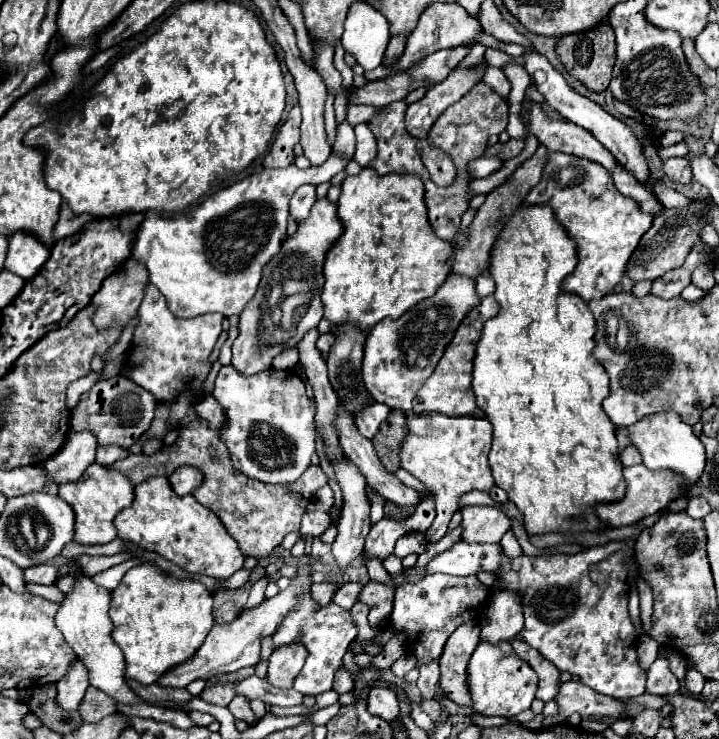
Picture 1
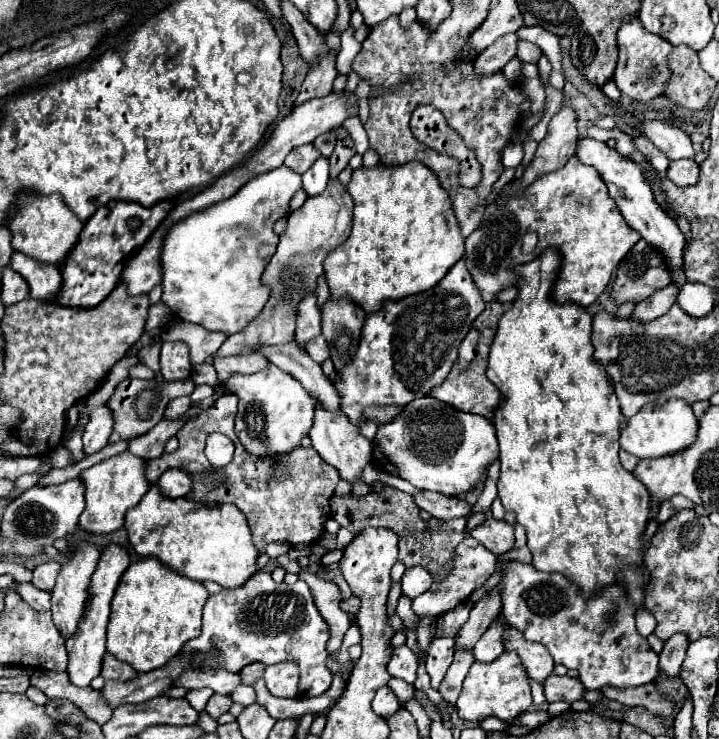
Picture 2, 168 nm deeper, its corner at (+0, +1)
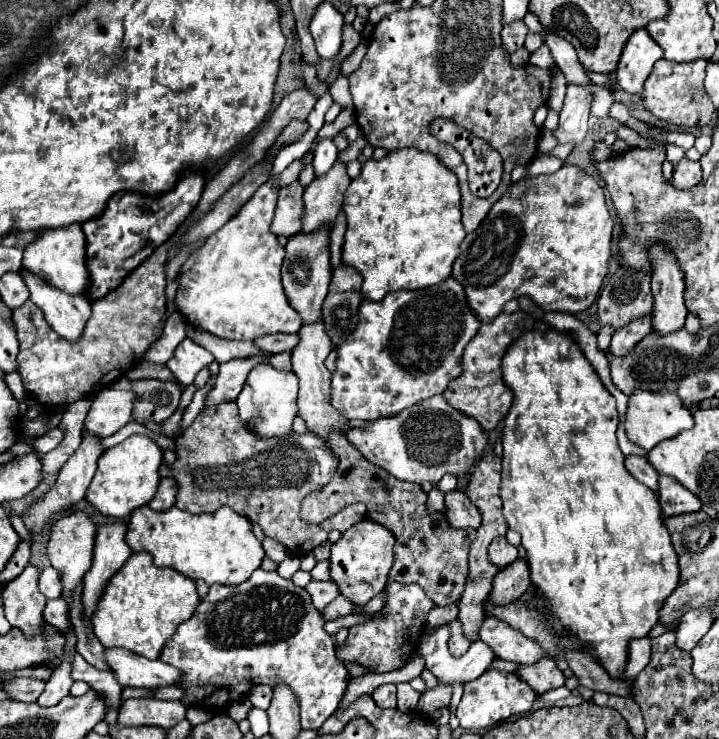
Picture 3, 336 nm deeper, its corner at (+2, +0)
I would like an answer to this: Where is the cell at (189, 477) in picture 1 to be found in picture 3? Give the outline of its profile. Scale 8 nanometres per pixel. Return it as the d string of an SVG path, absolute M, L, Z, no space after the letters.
M161 478L157 494L149 502L149 506L153 510L167 510L167 508L171 508L175 504L175 494L177 494L175 478Z

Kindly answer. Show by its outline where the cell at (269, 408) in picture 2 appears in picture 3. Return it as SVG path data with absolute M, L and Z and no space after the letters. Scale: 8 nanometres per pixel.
M259 364L249 372L249 378L237 396L239 416L243 424L257 438L283 438L293 434L293 420L297 416L297 378L293 372L283 372L267 364Z

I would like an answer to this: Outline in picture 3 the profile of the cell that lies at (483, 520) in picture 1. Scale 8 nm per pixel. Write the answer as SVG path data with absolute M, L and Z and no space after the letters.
M495 538L489 544L489 558L495 566L505 568L507 564L517 560L517 548L513 544L509 544L505 538Z

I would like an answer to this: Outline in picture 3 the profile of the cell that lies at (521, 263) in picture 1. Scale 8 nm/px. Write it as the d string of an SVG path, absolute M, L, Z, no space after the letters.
M529 330L523 332L517 340L511 342L507 348L503 360L501 360L501 376L505 386L513 392L513 406L509 414L505 416L505 428L501 434L503 440L503 470L501 470L501 500L503 500L503 516L507 520L507 526L521 534L521 544L527 550L527 564L531 570L531 582L539 588L541 594L547 596L551 602L551 608L555 610L555 616L561 620L561 624L569 630L573 630L583 642L595 648L599 664L607 668L609 674L615 674L619 678L619 670L623 670L623 662L627 662L627 642L631 638L647 636L647 632L657 624L657 612L663 606L663 598L675 590L679 582L679 566L677 566L677 554L671 546L671 538L667 528L661 520L659 510L659 498L653 490L631 478L627 468L623 466L625 456L621 454L615 438L617 430L617 408L615 398L601 382L599 374L591 366L591 362L585 358L583 350L579 348L577 340L571 336L571 332L559 332L559 330Z

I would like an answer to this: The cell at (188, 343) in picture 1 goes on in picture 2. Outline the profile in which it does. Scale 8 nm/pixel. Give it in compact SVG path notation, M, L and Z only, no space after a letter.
M161 343L161 375L164 373L166 381L187 379L191 375L192 367L189 347L185 343Z

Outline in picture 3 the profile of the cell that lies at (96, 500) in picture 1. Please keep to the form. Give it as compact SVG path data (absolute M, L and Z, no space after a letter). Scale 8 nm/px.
M131 436L125 442L109 448L97 462L97 472L87 490L87 502L103 516L123 520L135 508L149 504L157 492L159 466L163 462L163 450L149 436Z

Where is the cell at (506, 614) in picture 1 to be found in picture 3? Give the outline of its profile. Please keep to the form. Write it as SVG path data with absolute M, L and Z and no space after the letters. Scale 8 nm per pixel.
M445 632L423 634L417 654L425 660L425 668L431 670L443 684L449 684L455 680L459 682L475 680L495 660L495 654L491 652L491 648L483 646L481 640L473 642L467 654L463 654L461 658L453 658L449 652L445 652Z

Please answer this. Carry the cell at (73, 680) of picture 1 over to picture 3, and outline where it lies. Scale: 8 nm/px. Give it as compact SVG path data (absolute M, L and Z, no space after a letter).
M123 522L105 524L97 530L93 566L83 578L83 592L81 592L83 620L87 624L93 622L93 616L97 612L95 608L103 596L107 582L133 554L125 542L125 532L127 532L127 526Z

